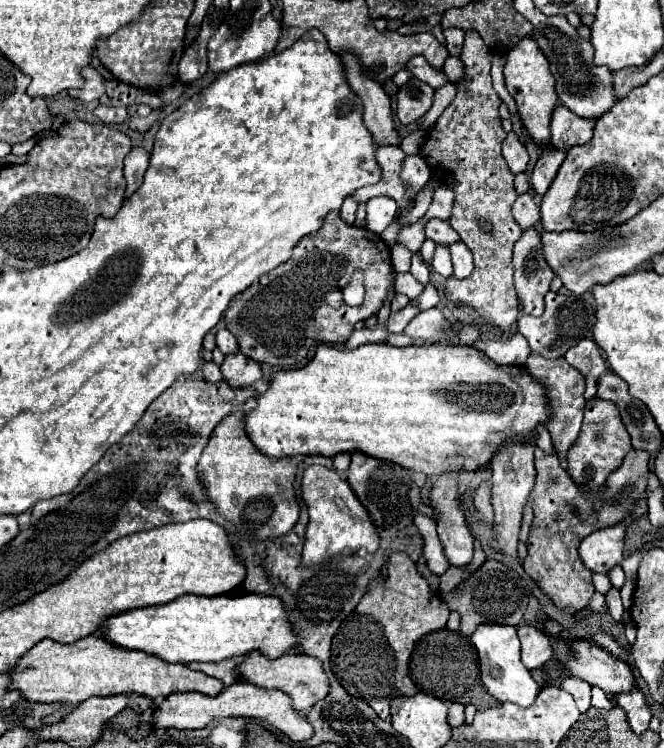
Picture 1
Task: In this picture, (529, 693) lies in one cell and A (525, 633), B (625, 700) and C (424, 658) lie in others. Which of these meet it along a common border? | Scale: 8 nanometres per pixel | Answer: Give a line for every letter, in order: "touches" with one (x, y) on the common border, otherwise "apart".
A: touches (520, 650)
B: apart
C: touches (480, 672)

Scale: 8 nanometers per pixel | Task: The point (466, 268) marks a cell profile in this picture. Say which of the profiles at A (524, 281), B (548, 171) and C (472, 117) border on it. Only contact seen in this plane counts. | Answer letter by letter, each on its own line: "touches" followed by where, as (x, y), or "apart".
A: apart
B: apart
C: touches (472, 261)

